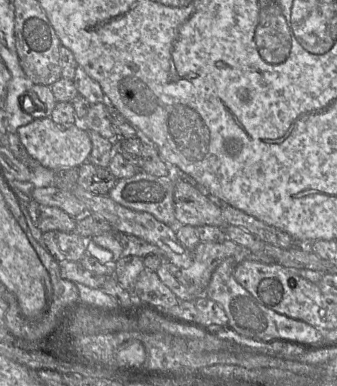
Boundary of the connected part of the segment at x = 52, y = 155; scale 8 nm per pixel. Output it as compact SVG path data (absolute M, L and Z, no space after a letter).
M50 117L38 118L20 126L17 134L31 158L54 171L59 168L78 168L88 161L92 149L88 131L79 122L73 125L57 125Z

